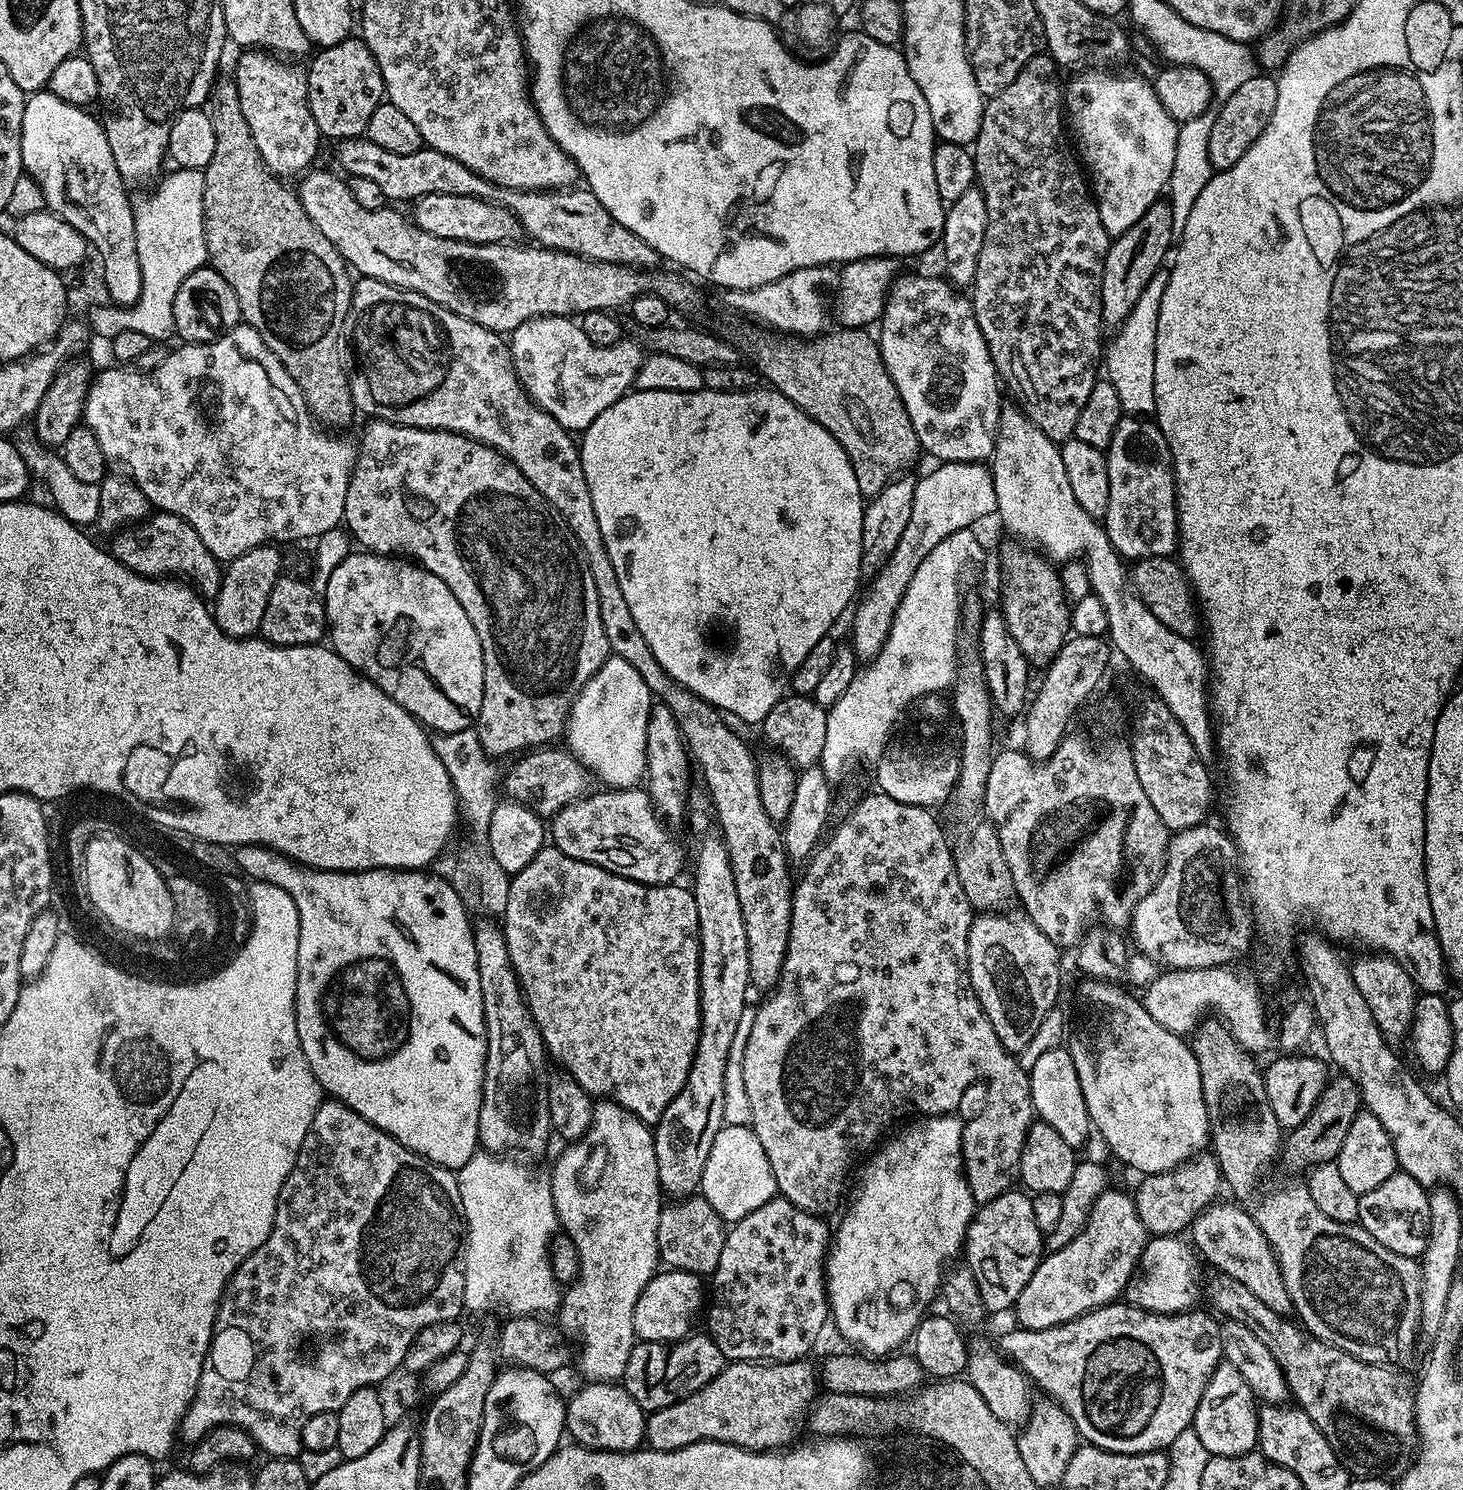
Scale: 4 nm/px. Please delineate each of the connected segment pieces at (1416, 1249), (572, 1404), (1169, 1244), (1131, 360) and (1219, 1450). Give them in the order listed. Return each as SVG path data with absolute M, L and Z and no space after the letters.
M1398 1170L1393 1176L1386 1178L1382 1186L1374 1186L1374 1190L1360 1196L1358 1223L1371 1236L1378 1238L1382 1246L1394 1250L1394 1254L1419 1258L1424 1255L1428 1245L1430 1230L1428 1192L1414 1178L1410 1178L1410 1174Z
M588 1382L566 1400L566 1432L581 1448L593 1448L599 1452L635 1452L645 1443L644 1409L630 1398L630 1394L623 1386L616 1382Z
M1151 1237L1139 1256L1139 1262L1125 1288L1125 1301L1132 1306L1155 1314L1177 1314L1197 1305L1200 1284L1199 1257L1195 1249L1181 1237Z
M1160 268L1150 282L1146 282L1146 290L1142 290L1138 302L1126 318L1123 326L1115 329L1112 345L1106 348L1106 378L1118 390L1118 402L1122 402L1122 410L1129 417L1148 418L1156 411L1154 398L1154 338L1158 338L1158 309L1162 306L1162 294L1166 294L1166 282L1169 269Z
M1221 1362L1213 1370L1201 1401L1193 1414L1191 1427L1206 1446L1210 1456L1244 1456L1258 1444L1258 1399L1238 1370Z

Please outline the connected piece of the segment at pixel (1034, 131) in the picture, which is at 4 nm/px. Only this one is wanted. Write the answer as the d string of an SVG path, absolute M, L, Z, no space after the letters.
M1051 56L1030 58L1018 78L985 103L974 155L975 183L985 197L987 223L970 299L1003 387L1020 395L1020 407L1046 438L1063 442L1073 439L1078 414L1098 379L1096 367L1102 364L1100 283L1110 235L1099 218L1081 161L1068 145L1064 88L1056 72L1058 65Z

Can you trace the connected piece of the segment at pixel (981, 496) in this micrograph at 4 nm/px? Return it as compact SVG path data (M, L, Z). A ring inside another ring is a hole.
M940 462L935 466L937 468L933 472L917 479L910 522L906 522L906 530L902 538L898 538L894 554L886 562L886 566L882 566L879 572L867 581L868 589L866 584L855 605L856 617L852 620L850 647L855 652L857 661L873 660L882 650L890 634L894 614L906 594L906 586L910 586L910 578L914 578L914 570L918 570L922 558L926 558L926 554L930 554L930 550L934 550L934 546L938 546L942 538L950 538L950 534L963 528L972 528L979 520L984 520L996 512L992 474L983 463Z

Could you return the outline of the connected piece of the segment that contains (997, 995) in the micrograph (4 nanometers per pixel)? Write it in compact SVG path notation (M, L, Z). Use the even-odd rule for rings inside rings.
M988 910L977 915L970 926L968 939L968 973L970 982L976 991L978 1002L990 1018L990 1026L994 1026L994 1034L998 1034L998 1042L1007 1052L1020 1054L1027 1049L1038 1026L1051 1008L1057 1007L1056 995L1060 992L1060 956L1061 949L1057 948L1034 922L1023 914L1003 916L1000 910Z

